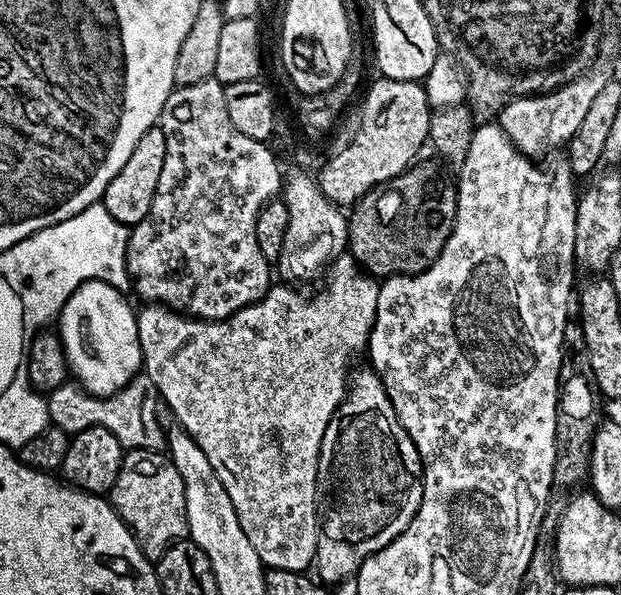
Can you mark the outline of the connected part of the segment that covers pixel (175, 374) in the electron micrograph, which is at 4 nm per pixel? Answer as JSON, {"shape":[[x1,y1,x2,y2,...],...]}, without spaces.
{"shape":[[345,250,327,269,328,281,324,289,317,296,303,296,295,292,295,287,280,282,280,285,269,287,265,296,258,302,238,310,225,320,197,320,189,318,162,304,148,304,136,313,138,322,138,342,144,355,142,365,143,375,150,378,150,382,159,392,161,401,176,415,175,423,198,442,202,454,206,454,210,466,214,466,214,474,218,474,218,482,226,486,226,494,230,494,230,502,234,502,234,510,238,514,238,522,242,526,242,534,250,538,250,546,254,546,254,554,263,562,265,569,277,568,291,572,307,573,313,567,316,559,316,538,318,535,318,513,316,510,316,479,318,478,318,458,322,446,322,434,326,434,326,426,336,412,338,405,344,401,348,391,350,367,348,363,367,349,370,344,374,318,378,310,378,294,380,284,372,276,366,274,352,253]]}

